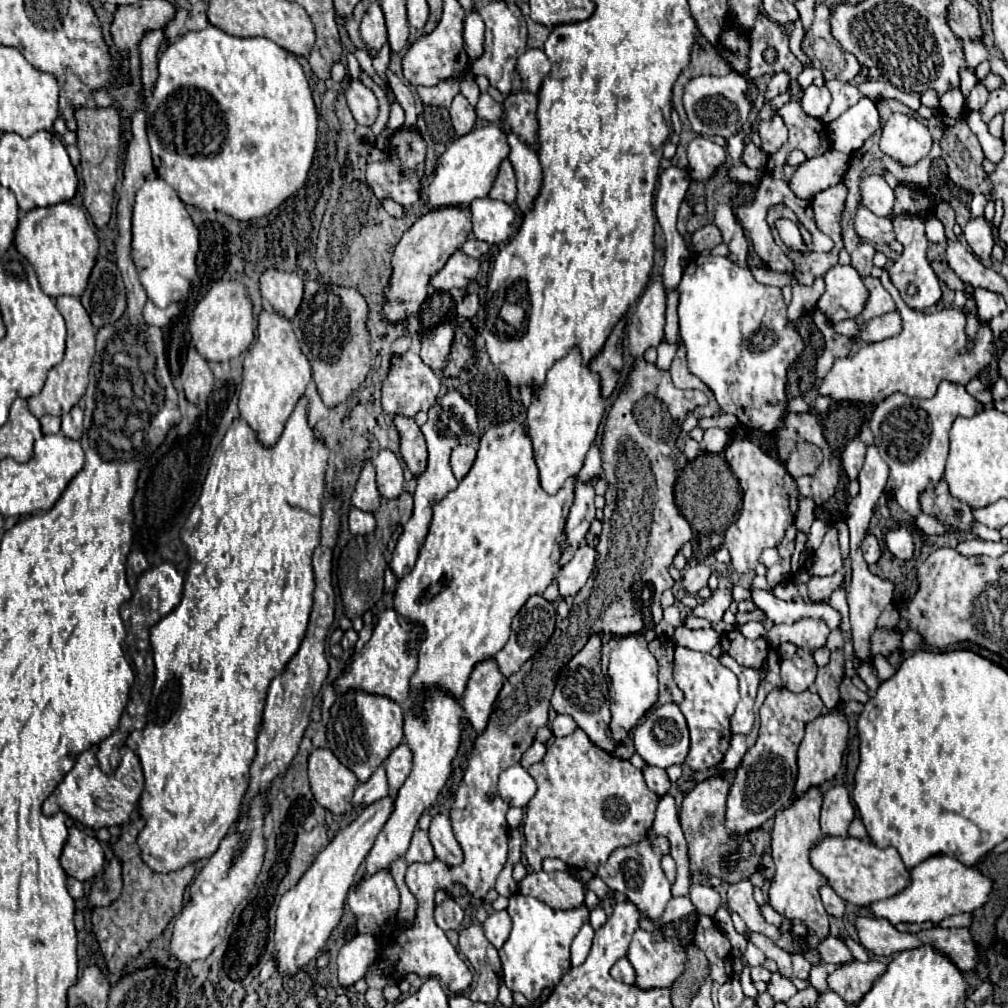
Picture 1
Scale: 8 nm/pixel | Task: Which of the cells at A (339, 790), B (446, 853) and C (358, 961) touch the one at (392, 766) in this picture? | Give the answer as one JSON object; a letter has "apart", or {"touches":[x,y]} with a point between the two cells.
{"A":"apart","B":"apart","C":"apart"}

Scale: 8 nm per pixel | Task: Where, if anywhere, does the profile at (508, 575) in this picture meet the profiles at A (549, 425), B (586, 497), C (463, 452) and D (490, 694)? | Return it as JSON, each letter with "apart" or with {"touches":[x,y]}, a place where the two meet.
{"A":{"touches":[538,467]},"B":{"touches":[565,524]},"C":{"touches":[471,466]},"D":{"touches":[471,672]}}

